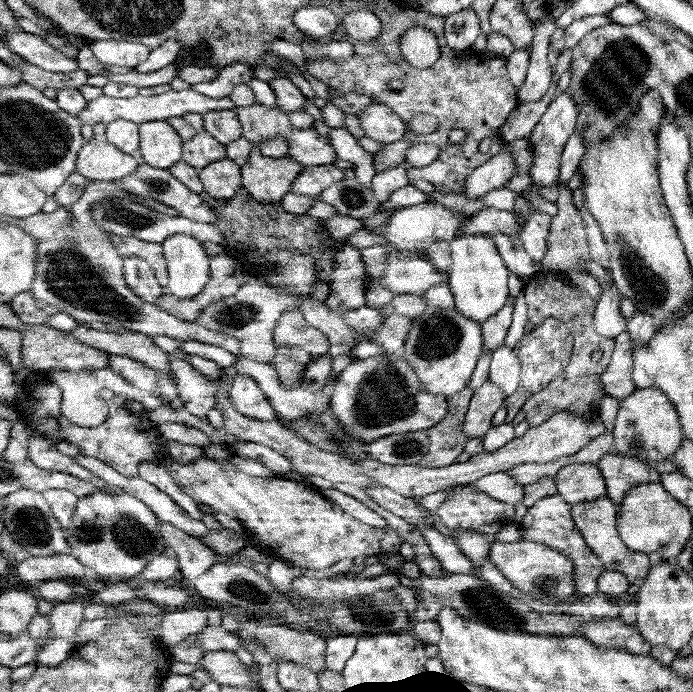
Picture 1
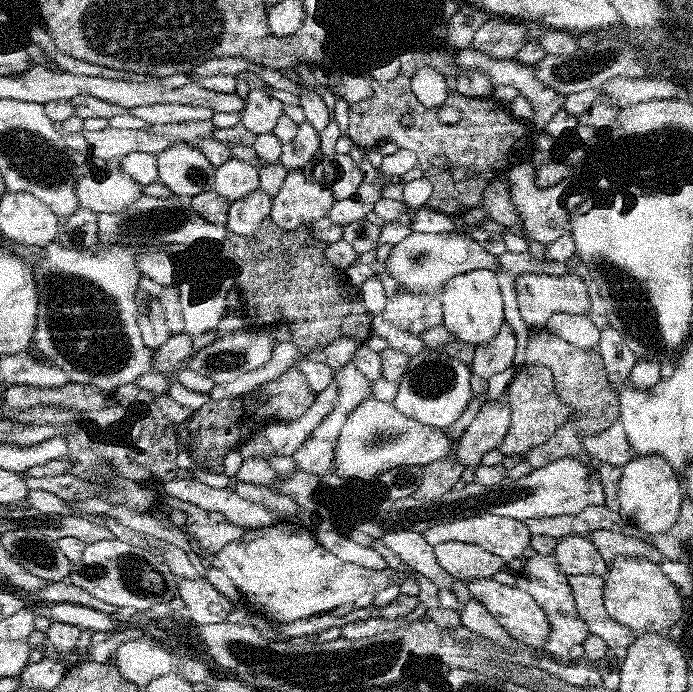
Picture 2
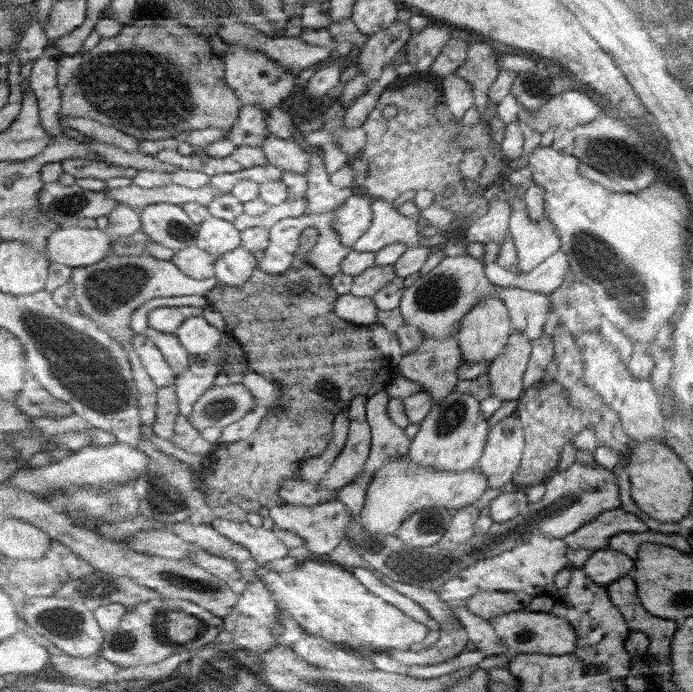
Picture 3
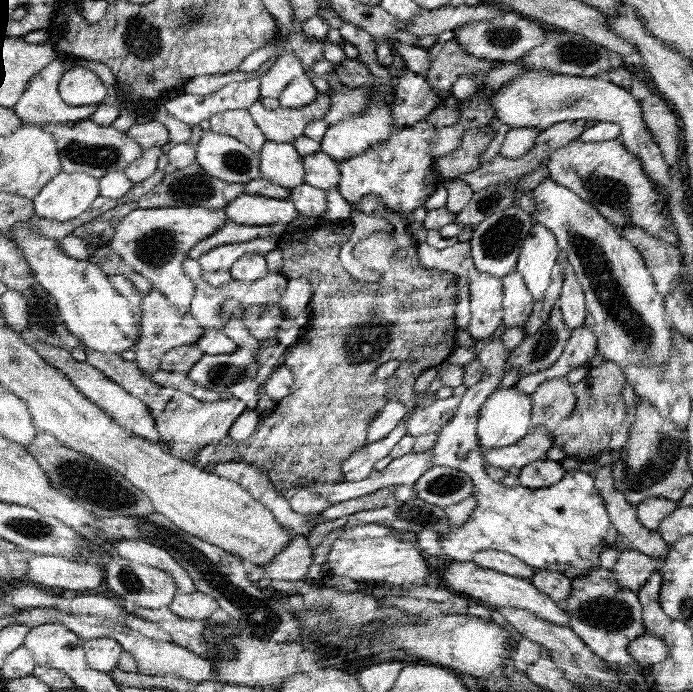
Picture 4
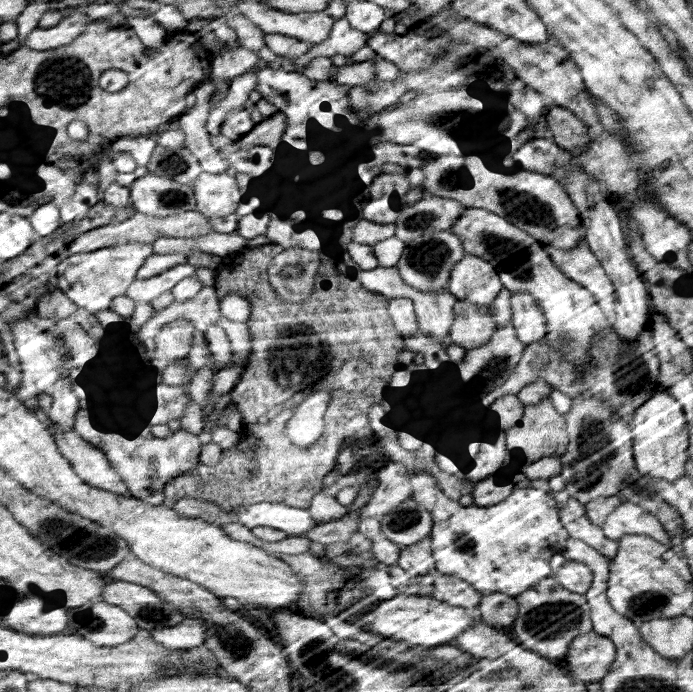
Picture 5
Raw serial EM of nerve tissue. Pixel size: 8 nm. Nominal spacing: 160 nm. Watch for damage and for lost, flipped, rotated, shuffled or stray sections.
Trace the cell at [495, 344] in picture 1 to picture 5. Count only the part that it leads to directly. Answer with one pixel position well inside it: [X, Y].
[530, 324]

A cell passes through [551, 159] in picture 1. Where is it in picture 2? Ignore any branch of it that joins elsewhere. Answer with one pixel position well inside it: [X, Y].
[544, 212]

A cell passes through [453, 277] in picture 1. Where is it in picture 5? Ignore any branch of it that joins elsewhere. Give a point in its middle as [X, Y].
[472, 280]

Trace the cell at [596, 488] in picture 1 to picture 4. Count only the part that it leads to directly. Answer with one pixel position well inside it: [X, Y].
[633, 570]

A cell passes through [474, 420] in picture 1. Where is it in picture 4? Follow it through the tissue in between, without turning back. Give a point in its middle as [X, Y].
[554, 401]

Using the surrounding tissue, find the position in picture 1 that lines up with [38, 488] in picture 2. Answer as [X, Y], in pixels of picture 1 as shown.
[25, 431]

